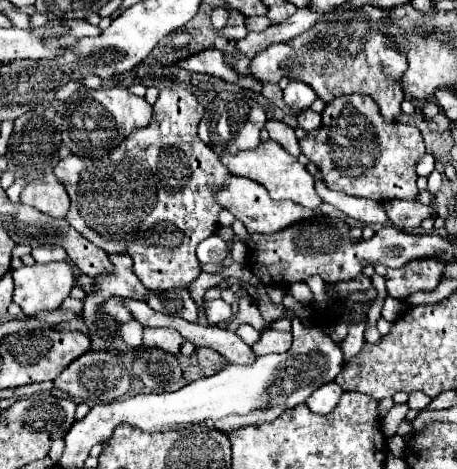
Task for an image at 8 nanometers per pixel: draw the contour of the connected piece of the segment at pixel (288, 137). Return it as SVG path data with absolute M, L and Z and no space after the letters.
M269 119L267 121L267 125L265 125L265 129L269 131L269 137L275 141L279 141L281 145L285 145L285 149L293 155L293 157L297 157L301 151L299 151L299 143L297 143L297 137L295 137L295 131L289 127L289 125L285 125L283 121L275 121L275 119Z

